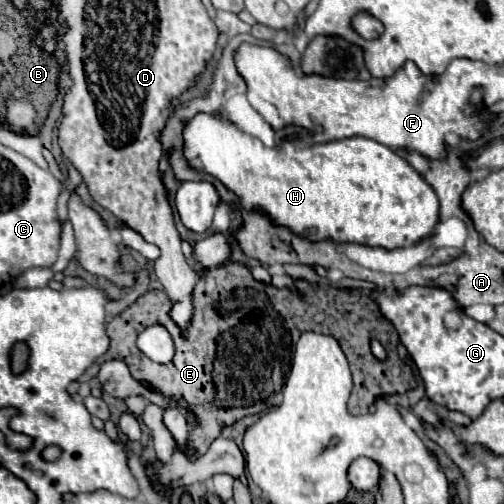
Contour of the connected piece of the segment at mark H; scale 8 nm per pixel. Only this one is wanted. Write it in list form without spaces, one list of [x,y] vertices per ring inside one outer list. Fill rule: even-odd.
[[[197,113],[183,121],[183,157],[193,171],[209,173],[219,179],[237,195],[245,211],[257,207],[257,211],[265,211],[273,223],[281,223],[281,227],[289,227],[289,231],[305,235],[309,241],[331,239],[339,243],[397,249],[425,239],[439,223],[439,199],[435,191],[403,157],[373,139],[349,137],[301,145],[297,137],[287,137],[275,147],[265,147],[261,139],[241,131],[235,123],[211,113]]]

